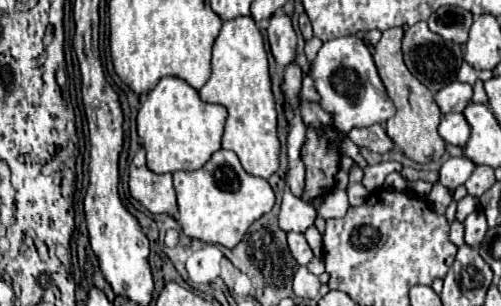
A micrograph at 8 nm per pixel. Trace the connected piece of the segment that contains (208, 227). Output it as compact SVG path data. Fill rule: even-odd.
M219 149L197 171L173 173L173 183L179 203L179 225L189 239L205 243L217 243L223 247L235 247L253 221L269 213L275 205L275 195L269 183L261 177L253 177L243 171L233 151Z

